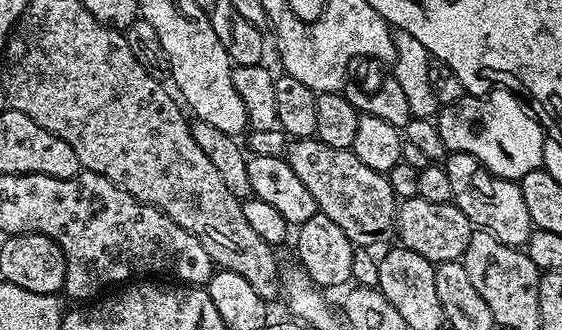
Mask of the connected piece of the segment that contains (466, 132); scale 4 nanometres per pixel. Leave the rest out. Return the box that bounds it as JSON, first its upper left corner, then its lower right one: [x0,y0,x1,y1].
[435,87,545,182]

